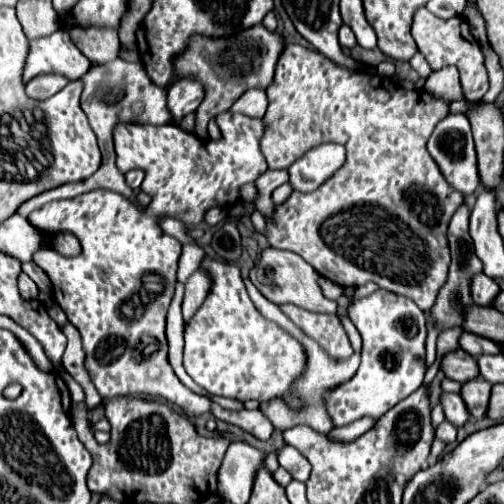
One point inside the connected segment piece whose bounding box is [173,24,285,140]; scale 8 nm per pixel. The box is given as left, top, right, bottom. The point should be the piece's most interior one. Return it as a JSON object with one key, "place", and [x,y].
{"place":[227,67]}

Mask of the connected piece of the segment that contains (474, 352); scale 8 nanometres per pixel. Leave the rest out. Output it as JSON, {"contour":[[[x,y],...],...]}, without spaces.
{"contour":[[[463,332],[461,338],[459,338],[459,346],[471,354],[473,358],[481,356],[481,354],[499,354],[499,344],[497,342],[491,342],[489,338],[481,338],[477,334],[469,334],[469,332]]]}

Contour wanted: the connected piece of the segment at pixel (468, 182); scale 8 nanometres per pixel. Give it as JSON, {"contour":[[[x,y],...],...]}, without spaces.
{"contour":[[[449,114],[447,118],[443,118],[435,126],[435,130],[427,142],[427,150],[429,150],[431,158],[437,162],[439,170],[443,172],[447,182],[455,190],[459,190],[461,194],[473,194],[479,188],[475,144],[473,144],[473,136],[471,136],[471,124],[465,114]]]}

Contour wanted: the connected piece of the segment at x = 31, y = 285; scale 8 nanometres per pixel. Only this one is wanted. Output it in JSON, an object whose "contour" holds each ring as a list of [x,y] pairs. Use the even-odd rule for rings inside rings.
{"contour":[[[25,272],[19,274],[19,292],[21,292],[23,298],[35,298],[37,292],[39,292],[39,288],[35,286],[35,282]]]}

